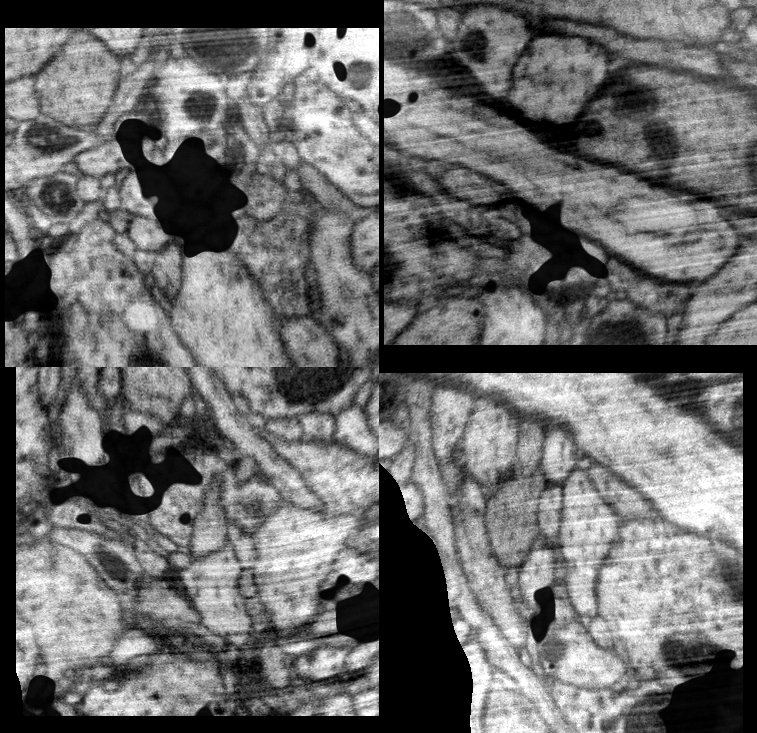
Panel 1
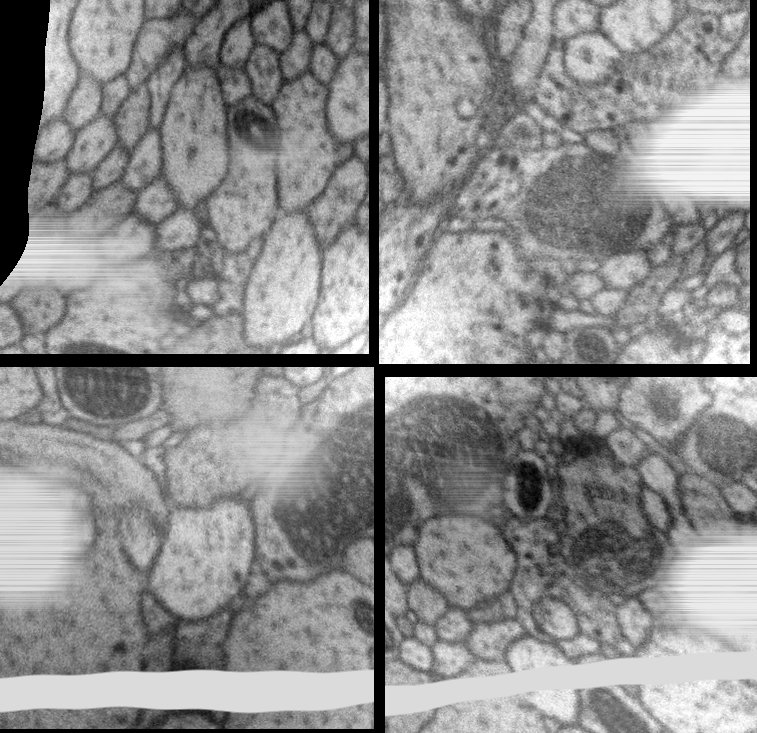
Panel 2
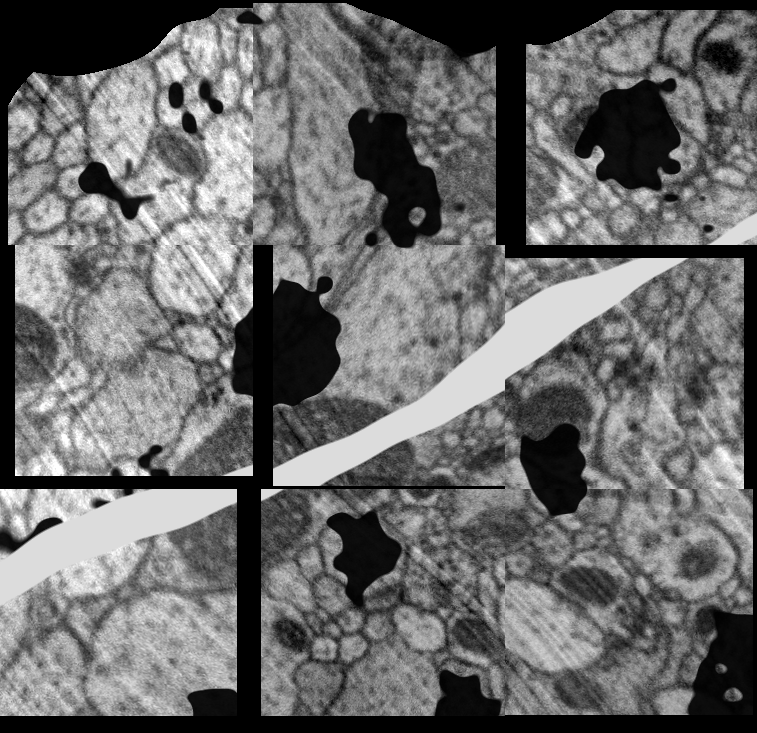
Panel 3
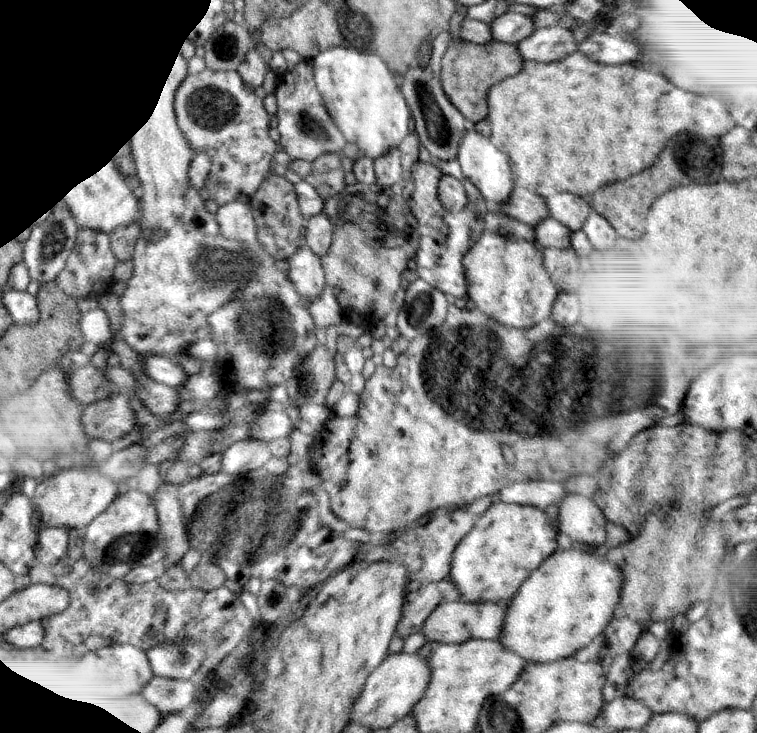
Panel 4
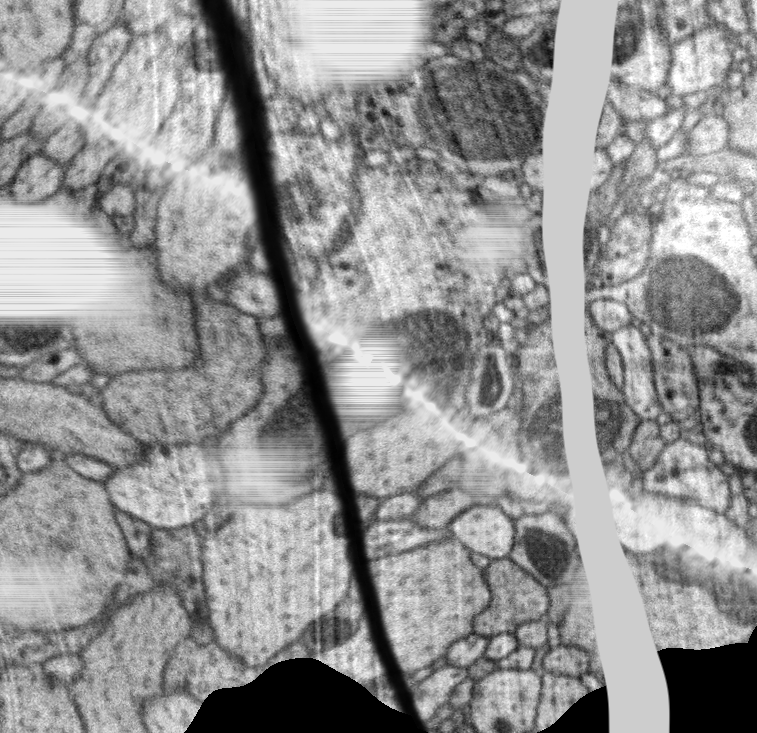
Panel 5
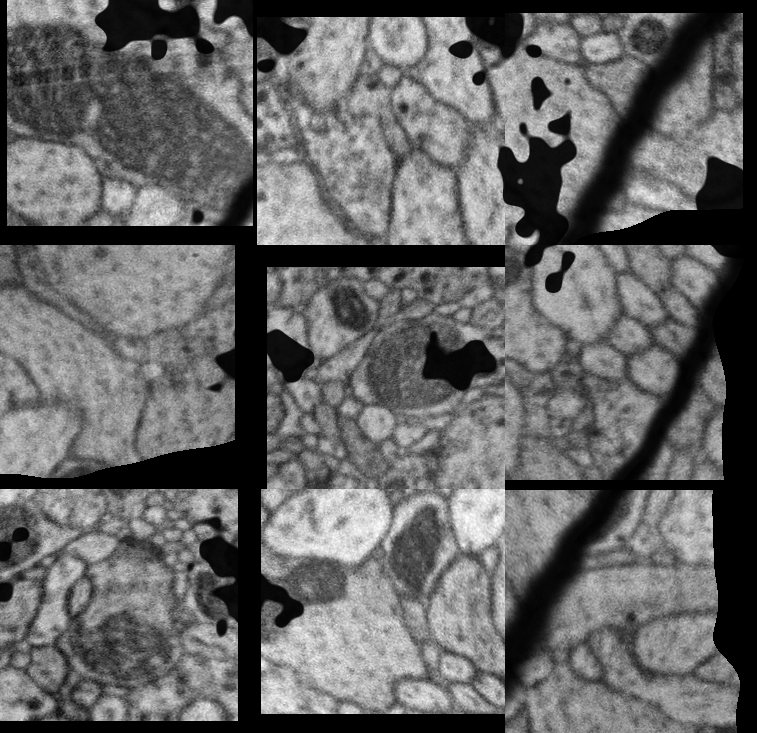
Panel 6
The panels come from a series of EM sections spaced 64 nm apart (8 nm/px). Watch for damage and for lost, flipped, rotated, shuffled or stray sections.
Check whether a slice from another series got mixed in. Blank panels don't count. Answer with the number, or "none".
1

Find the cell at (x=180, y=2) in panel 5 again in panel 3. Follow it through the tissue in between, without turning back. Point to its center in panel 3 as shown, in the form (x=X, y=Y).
(x=170, y=69)

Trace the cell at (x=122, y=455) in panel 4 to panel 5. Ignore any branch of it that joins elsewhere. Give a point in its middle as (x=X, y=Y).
(x=661, y=130)

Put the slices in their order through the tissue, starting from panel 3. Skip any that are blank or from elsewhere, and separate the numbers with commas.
3, 4, 2, 6, 5

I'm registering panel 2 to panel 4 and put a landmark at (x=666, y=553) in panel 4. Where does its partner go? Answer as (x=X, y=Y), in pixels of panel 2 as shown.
(x=224, y=375)

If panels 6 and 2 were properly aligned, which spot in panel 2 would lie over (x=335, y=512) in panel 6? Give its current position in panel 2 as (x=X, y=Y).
(x=704, y=695)

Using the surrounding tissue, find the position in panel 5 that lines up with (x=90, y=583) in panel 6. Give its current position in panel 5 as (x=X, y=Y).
(x=608, y=352)

